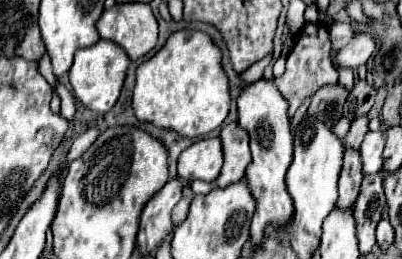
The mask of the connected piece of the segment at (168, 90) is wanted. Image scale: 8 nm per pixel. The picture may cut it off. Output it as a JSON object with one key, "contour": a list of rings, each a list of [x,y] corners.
{"contour":[[[175,32],[153,58],[137,68],[131,106],[139,122],[151,122],[189,138],[207,136],[227,118],[229,102],[229,82],[221,68],[221,52],[203,32]]]}

